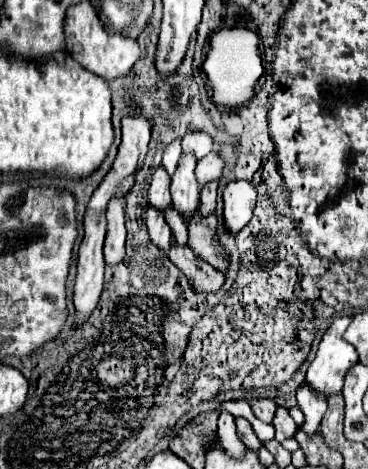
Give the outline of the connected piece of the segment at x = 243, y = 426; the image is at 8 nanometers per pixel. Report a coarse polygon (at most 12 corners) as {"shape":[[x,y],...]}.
{"shape":[[236,418],[238,436],[248,450],[260,452],[264,444],[254,434],[252,424]]}

